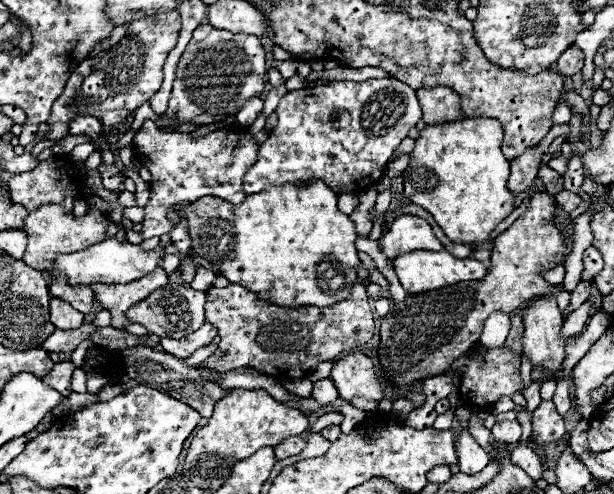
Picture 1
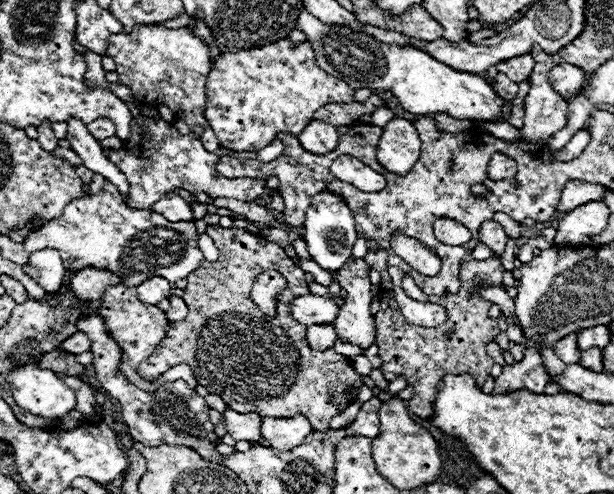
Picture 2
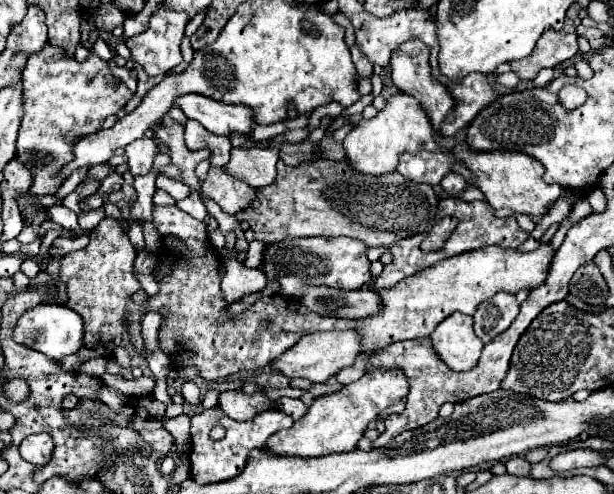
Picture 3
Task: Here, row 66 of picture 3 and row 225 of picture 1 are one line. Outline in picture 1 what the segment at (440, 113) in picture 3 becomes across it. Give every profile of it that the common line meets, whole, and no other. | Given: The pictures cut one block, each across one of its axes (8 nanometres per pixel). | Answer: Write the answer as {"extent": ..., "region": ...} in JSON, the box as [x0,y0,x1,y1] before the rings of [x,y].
{"extent":[378,214,444,262],"region":[[[402,214],[392,224],[386,236],[378,242],[380,250],[386,254],[390,262],[402,252],[412,250],[442,250],[444,246],[434,236],[430,224],[424,218]]]}

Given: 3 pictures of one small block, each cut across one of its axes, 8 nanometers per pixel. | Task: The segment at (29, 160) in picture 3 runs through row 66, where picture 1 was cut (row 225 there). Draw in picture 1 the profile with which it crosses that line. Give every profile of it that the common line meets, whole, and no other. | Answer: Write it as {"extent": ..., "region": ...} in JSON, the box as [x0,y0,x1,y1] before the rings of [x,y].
{"extent":[22,204,110,270],"region":[[[56,204],[40,206],[38,210],[30,212],[24,218],[24,230],[28,234],[28,248],[22,256],[22,260],[28,266],[34,266],[38,270],[52,270],[58,254],[78,252],[82,248],[88,248],[90,244],[106,240],[108,224],[110,224],[110,218],[104,212],[100,212],[98,208],[88,208],[88,212],[82,218],[76,218],[72,212],[64,210],[62,206],[56,206]]]}

